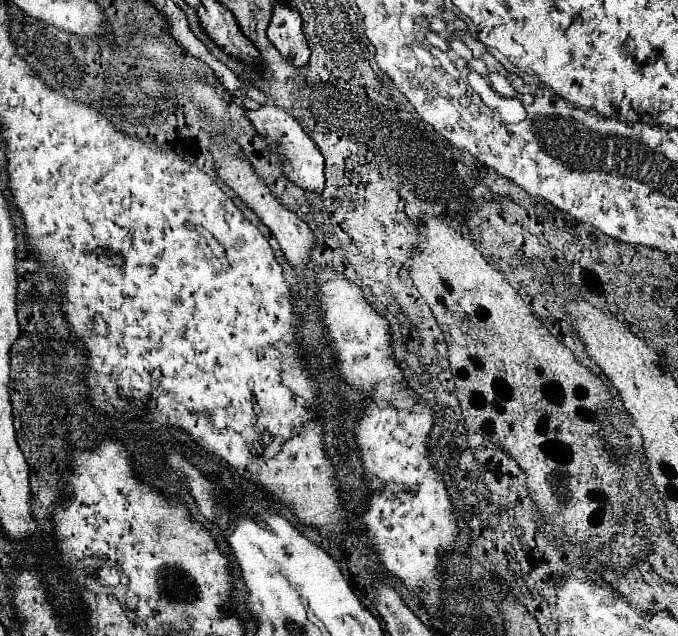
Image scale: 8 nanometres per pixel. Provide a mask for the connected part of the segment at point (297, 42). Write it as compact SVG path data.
M277 2L267 36L279 54L295 68L301 68L309 62L309 48L301 32L301 16L293 6Z

